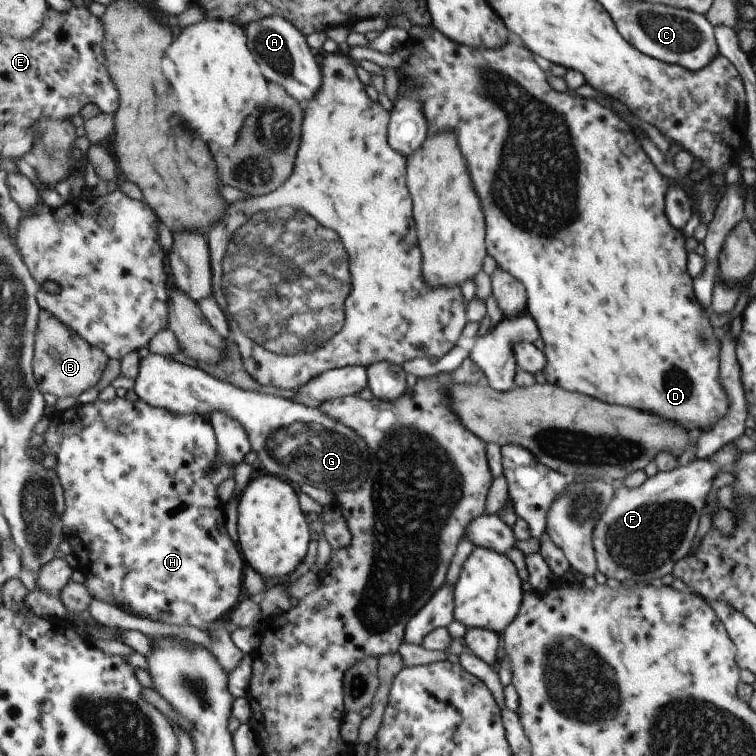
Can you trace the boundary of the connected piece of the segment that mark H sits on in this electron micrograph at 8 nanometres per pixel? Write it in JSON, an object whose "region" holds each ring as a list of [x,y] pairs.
{"region":[[[118,397],[108,402],[96,399],[89,404],[77,403],[70,410],[53,413],[51,418],[51,428],[45,434],[45,442],[37,450],[41,458],[51,453],[57,459],[55,470],[66,499],[63,518],[66,544],[73,560],[85,575],[85,584],[93,598],[113,604],[118,608],[127,606],[128,610],[125,612],[136,614],[135,616],[141,616],[141,618],[162,621],[167,625],[190,625],[201,631],[207,630],[219,616],[225,617],[227,612],[231,613],[243,592],[241,586],[243,586],[243,570],[246,570],[246,562],[243,562],[239,546],[229,535],[227,510],[218,492],[219,486],[228,480],[231,474],[235,474],[235,468],[228,465],[216,467],[218,443],[211,421],[200,415],[174,416],[171,412],[154,408],[143,400],[137,399],[131,402],[127,398]]]}

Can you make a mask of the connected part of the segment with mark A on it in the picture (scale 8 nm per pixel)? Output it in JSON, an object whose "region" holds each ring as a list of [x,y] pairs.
{"region":[[[272,15],[251,24],[246,33],[248,44],[260,64],[261,75],[265,81],[283,86],[289,96],[297,98],[297,102],[305,102],[317,96],[315,92],[320,91],[322,86],[322,72],[319,72],[319,66],[309,50],[309,45],[305,44],[306,39],[295,25],[291,25],[282,17]]]}

